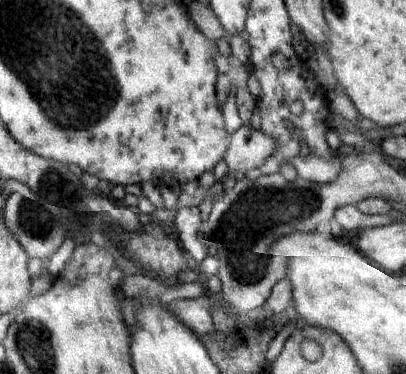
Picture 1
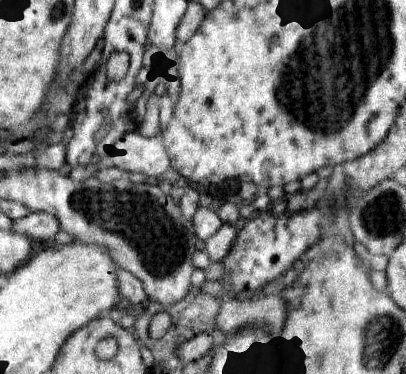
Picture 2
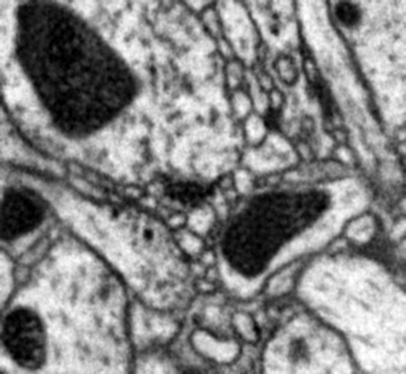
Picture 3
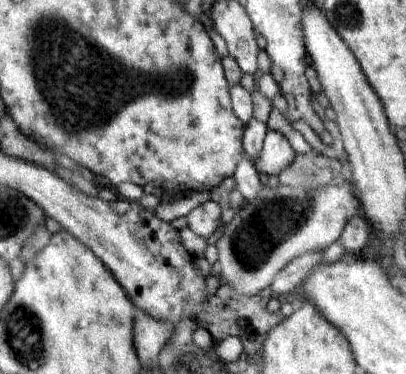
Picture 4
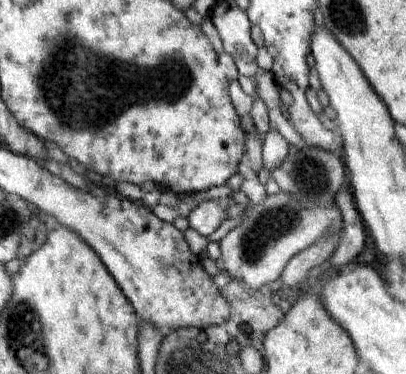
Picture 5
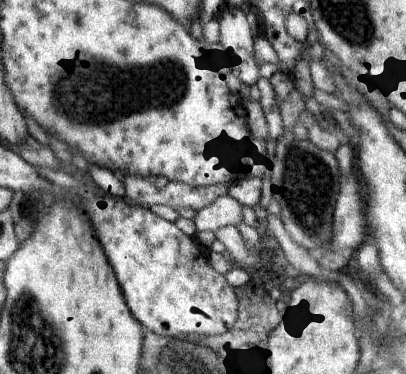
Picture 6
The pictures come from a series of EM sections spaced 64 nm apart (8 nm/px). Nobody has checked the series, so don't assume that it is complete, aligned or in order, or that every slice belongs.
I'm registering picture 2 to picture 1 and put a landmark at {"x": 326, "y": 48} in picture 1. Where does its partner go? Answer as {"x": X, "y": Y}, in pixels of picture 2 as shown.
{"x": 69, "y": 51}

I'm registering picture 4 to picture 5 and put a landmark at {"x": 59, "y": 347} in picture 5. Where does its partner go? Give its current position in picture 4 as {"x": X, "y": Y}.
{"x": 59, "y": 347}

